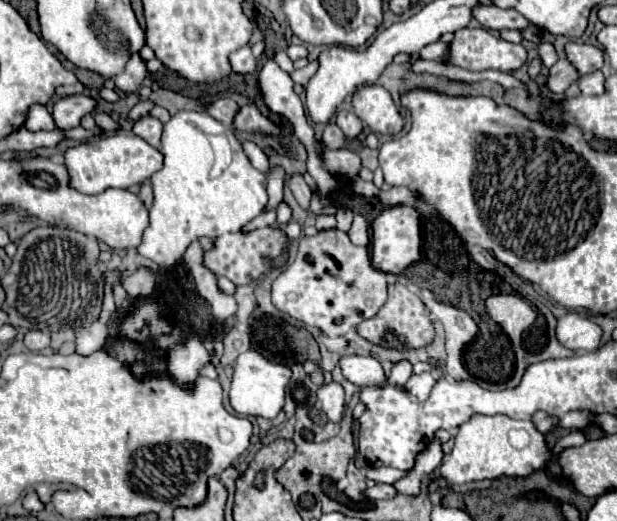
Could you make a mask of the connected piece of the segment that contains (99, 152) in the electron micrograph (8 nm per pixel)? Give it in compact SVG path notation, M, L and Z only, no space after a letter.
M115 132L113 136L81 142L79 146L69 148L65 152L65 162L73 178L73 188L81 190L83 194L99 194L109 186L129 188L149 180L161 168L163 154L133 132Z

